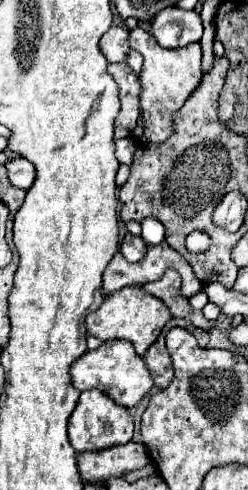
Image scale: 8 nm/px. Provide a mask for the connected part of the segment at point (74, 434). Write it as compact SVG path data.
M98 390L82 392L78 398L78 404L76 404L76 410L72 412L72 416L68 420L70 444L74 446L76 452L104 450L110 446L126 444L132 438L132 430L134 430L134 420L128 414L128 410L118 406L114 400L110 400L106 394L102 394Z

